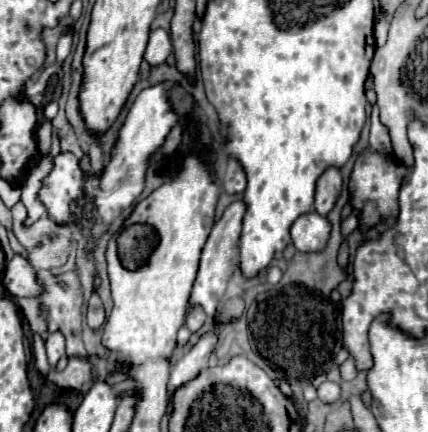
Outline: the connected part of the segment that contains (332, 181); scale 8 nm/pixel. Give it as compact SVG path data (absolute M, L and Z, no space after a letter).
M328 168L320 178L318 178L318 184L316 184L316 212L326 216L338 196L340 196L340 190L342 190L342 176L340 176L340 170L338 168Z

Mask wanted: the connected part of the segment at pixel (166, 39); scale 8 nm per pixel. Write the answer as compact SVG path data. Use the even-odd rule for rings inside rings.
M162 28L152 30L148 46L146 46L146 52L144 52L144 60L148 64L152 64L152 66L158 66L158 64L162 64L168 58L170 52L172 52L170 34L166 30L162 30Z

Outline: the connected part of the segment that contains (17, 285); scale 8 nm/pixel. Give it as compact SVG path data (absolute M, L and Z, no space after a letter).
M16 254L4 272L4 286L16 298L38 298L44 294L44 286L36 278L36 270L30 260L22 254Z

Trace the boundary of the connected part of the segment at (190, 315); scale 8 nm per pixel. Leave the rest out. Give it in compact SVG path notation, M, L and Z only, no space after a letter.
M188 306L186 308L186 326L190 332L196 332L206 320L206 314L200 306Z

